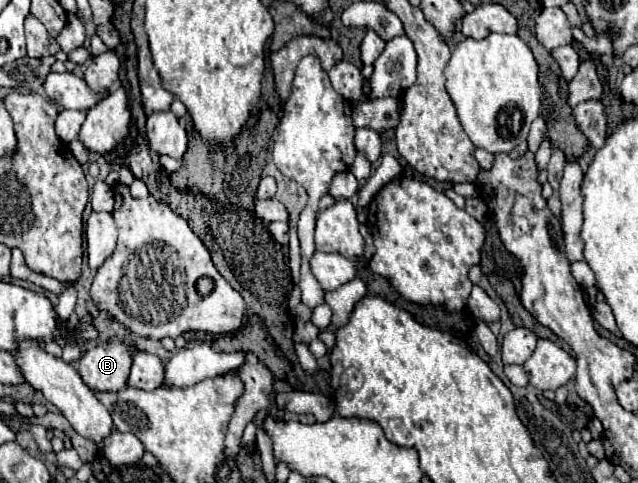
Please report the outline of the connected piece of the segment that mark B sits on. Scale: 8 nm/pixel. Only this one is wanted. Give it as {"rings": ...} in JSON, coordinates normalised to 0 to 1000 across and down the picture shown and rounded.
{"rings":[[[190,704],[155,708],[139,720],[121,758],[130,791],[149,812],[183,812],[199,799],[208,733]]]}

